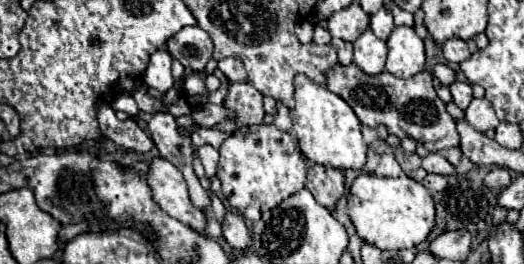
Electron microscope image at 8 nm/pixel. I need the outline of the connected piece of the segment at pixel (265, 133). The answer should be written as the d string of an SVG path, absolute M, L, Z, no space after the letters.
M248 125L236 129L220 147L220 169L216 177L222 183L222 195L242 217L258 221L268 209L304 189L308 165L298 149L298 139L274 125Z

